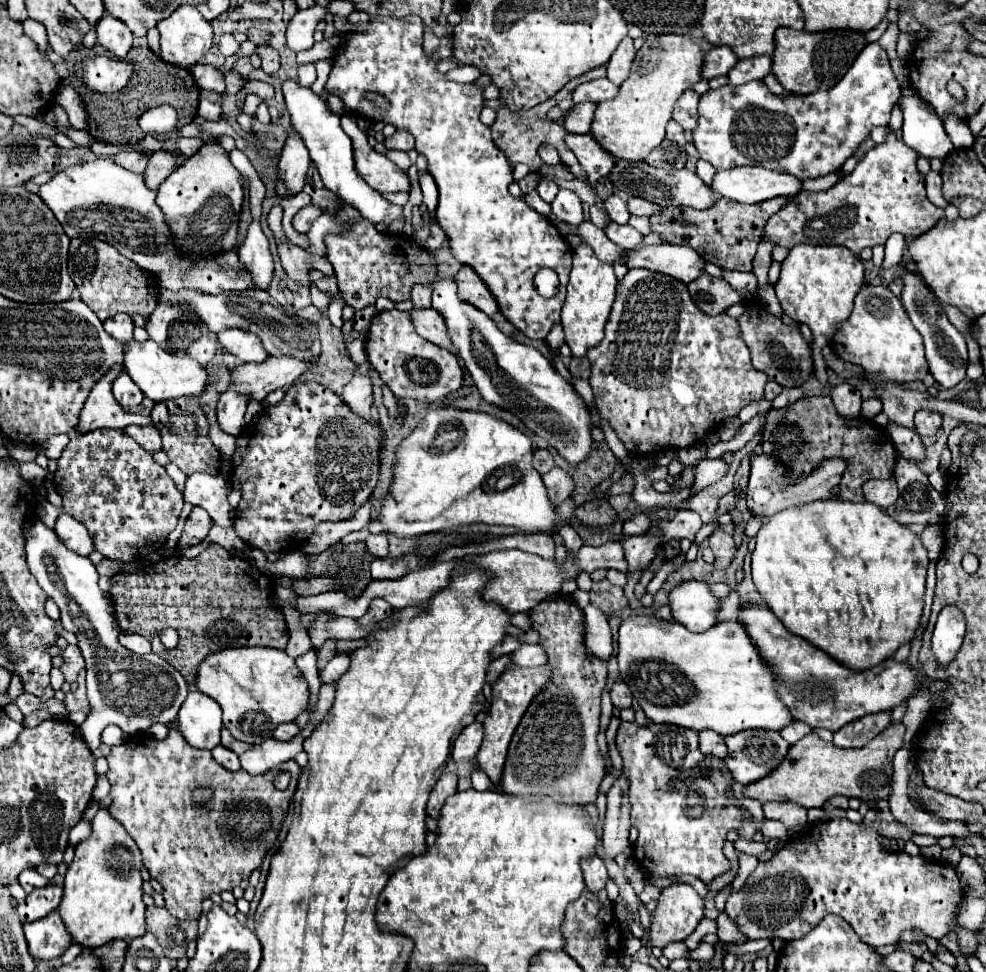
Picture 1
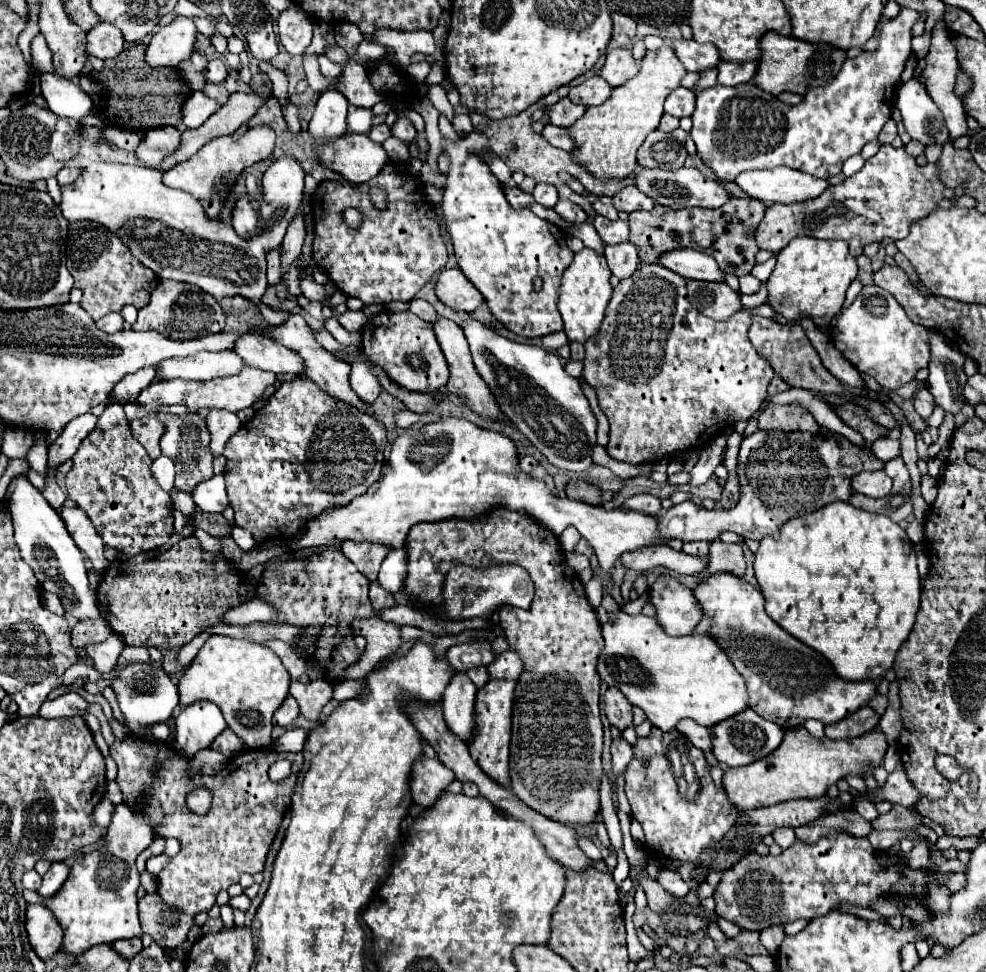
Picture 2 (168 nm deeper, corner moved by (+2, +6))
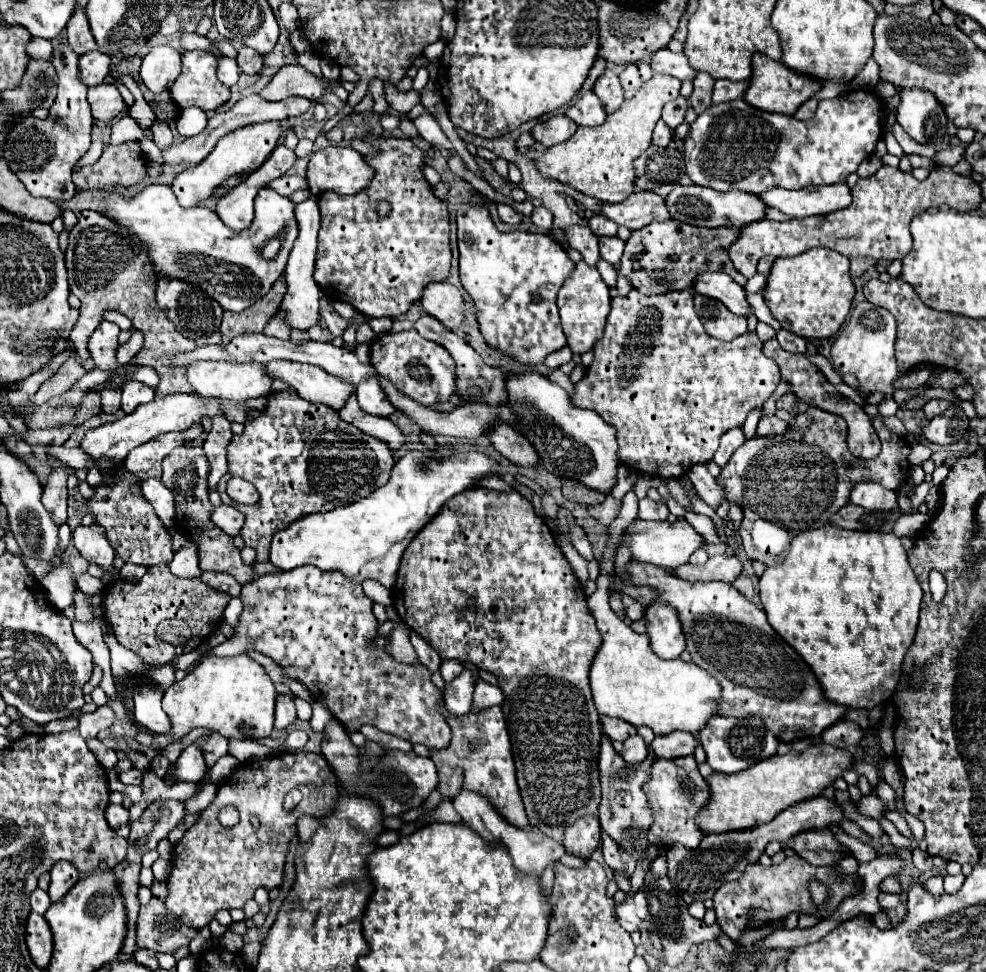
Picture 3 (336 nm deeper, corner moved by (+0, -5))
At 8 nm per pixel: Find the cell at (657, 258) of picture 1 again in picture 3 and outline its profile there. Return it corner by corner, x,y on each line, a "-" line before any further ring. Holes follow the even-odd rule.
700,273
694,279
692,287
700,295
708,295
722,301
736,315
746,317
750,313
750,307
746,303
746,291
738,283
734,283
726,273

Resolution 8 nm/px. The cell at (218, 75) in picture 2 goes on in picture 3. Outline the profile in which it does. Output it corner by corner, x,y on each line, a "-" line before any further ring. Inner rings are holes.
222,57
218,61
218,79
222,85
232,87
238,81
238,63
234,59

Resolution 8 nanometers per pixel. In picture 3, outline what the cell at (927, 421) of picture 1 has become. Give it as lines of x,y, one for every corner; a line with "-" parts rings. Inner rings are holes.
930,399
930,401
922,407
922,411
924,411
926,419
932,419
932,417
936,417
938,413
946,411
946,407
948,407
948,405
950,405
950,403
948,403
948,401
944,401
944,399

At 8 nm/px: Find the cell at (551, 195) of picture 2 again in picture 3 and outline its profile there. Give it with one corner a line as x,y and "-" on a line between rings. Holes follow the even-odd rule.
540,205
540,207
534,207
534,211
532,211
532,221
534,221
534,225
538,225
538,227
542,227
542,229
552,229
552,221
554,221
554,215
552,215
552,211
550,209
546,209
544,205

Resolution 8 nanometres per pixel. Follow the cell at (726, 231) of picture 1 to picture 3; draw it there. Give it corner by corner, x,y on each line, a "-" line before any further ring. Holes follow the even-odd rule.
676,219
668,221
654,221
642,229
632,231
630,239
626,241
626,249
620,261
620,273
630,279
632,287
642,293
662,293
672,289
688,289
690,279
698,275
698,271
724,271
728,273
738,285
746,285
746,277
730,261
728,249
740,235
740,227
724,225
724,227
694,227

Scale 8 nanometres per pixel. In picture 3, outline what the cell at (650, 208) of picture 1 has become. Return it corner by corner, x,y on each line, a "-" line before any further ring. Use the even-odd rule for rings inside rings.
636,191
618,205
604,205
602,213
614,223
626,225
630,231
636,231
650,221
664,221
670,217
664,199
650,191

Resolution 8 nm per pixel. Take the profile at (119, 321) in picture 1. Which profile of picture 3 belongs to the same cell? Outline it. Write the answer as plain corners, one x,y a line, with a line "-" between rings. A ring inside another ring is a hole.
102,321
98,329
88,339
88,351
98,369
108,371
114,369
116,363
116,349
118,349
118,333
120,329
114,323

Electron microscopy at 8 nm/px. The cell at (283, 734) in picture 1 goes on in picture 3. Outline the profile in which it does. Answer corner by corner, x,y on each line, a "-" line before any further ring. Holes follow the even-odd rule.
280,695
276,699
276,729
286,729
288,725
292,725
296,721
296,707
294,707
294,699
290,695

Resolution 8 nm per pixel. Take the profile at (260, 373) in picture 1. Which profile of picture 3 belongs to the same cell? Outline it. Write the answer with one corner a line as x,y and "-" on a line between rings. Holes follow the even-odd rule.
194,393
166,395
164,399
156,397
154,401
138,407
134,413
124,415
120,421
90,429
86,433
86,437
82,439
80,447
84,449
84,453
88,453
96,461
106,457
112,463
118,463
118,461
126,459
126,455
132,447
138,447
138,445
142,445
142,443
146,443
146,441
150,441
162,433
168,433
168,431
186,431
194,423
200,423
204,417
212,419
216,415
226,415
224,407
222,407
222,399
216,399
216,397
202,397
202,395
194,395

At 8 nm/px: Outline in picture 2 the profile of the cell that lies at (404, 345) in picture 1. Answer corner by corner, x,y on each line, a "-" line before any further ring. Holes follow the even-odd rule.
410,310
392,314
392,312
380,312
374,318
368,320
368,324
362,328
362,352
378,366
382,366
388,376
402,388
412,390
412,392
436,392
438,388
446,386
448,382
448,364
446,358
440,350
440,344
432,332
432,324
416,318

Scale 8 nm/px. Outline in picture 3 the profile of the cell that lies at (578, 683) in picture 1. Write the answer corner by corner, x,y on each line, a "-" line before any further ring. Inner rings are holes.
470,489
456,495
410,541
404,551
392,605
400,619
424,637
442,659
474,663
498,677
506,691
502,711
512,741
516,779
530,819
544,835
562,843
568,853
588,857
600,843
598,805
602,799
598,753
602,725
590,693
590,665
602,645
584,587
572,573
552,531
520,493

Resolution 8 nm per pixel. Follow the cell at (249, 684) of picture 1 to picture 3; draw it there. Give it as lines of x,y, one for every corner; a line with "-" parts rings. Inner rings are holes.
246,653
234,657
206,657
164,693
162,707
170,717
172,729
166,735
156,735
152,747
165,748
196,727
214,729
226,739
264,739
274,727
276,697
276,687
266,669

